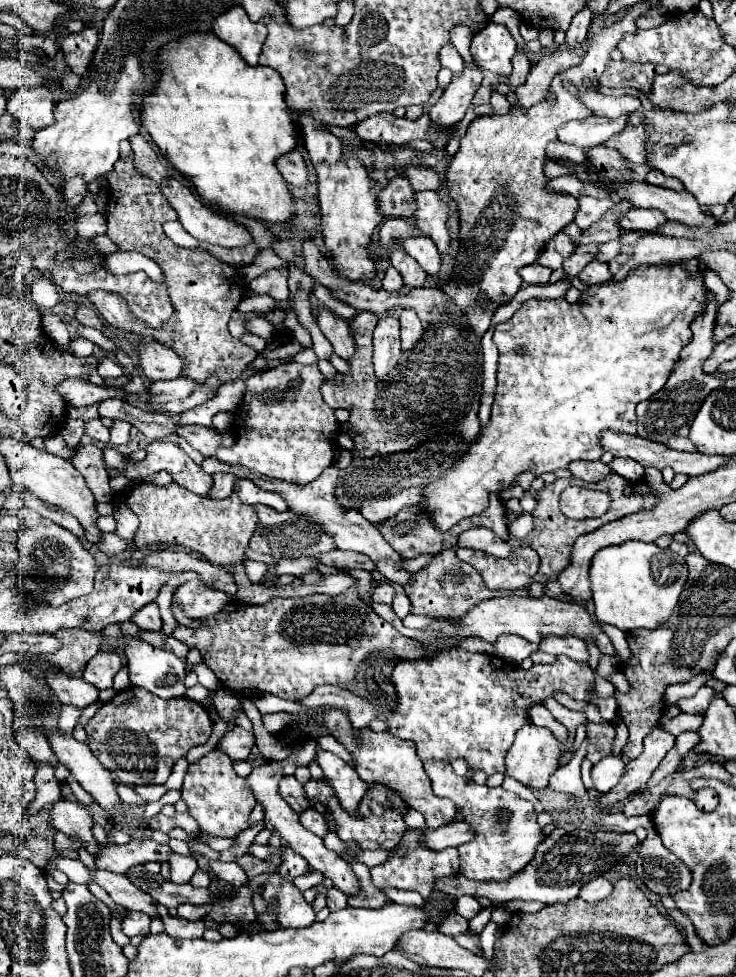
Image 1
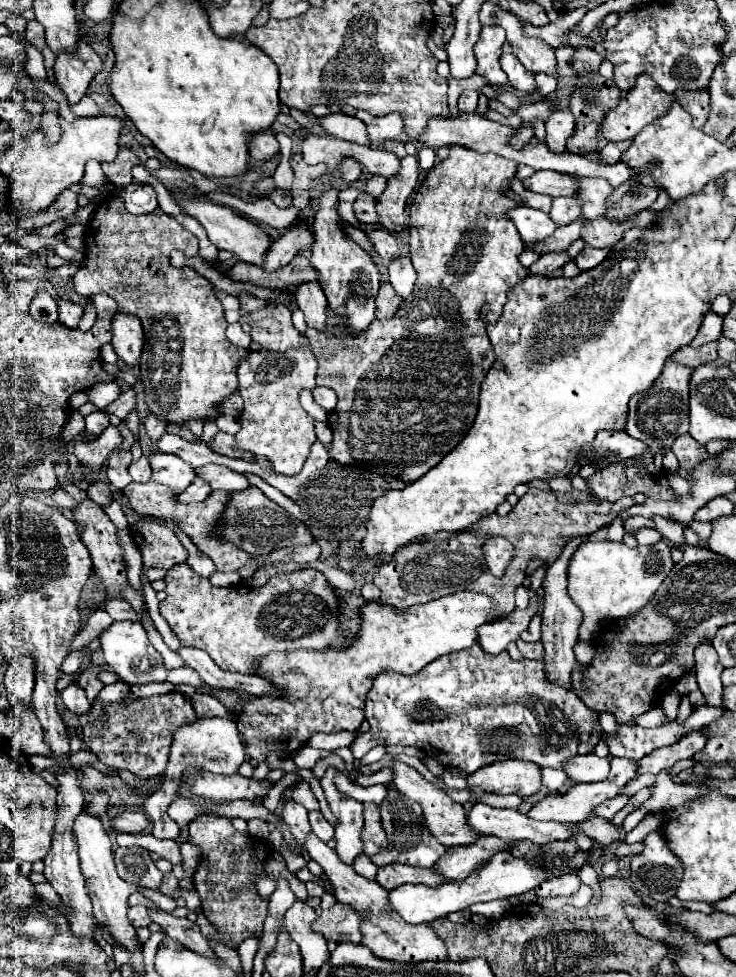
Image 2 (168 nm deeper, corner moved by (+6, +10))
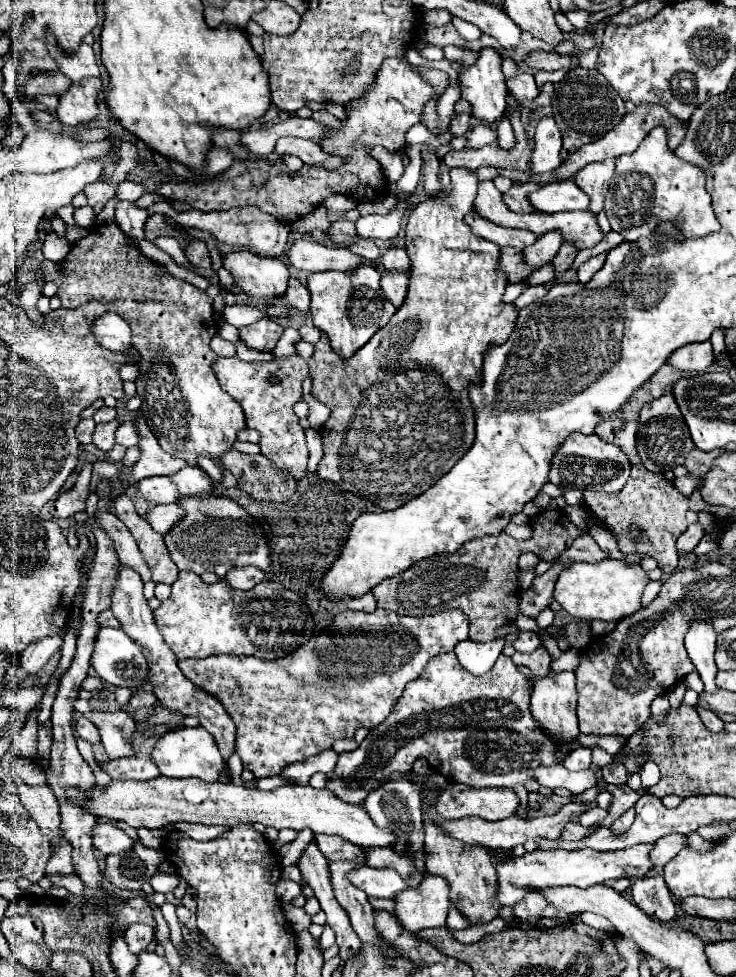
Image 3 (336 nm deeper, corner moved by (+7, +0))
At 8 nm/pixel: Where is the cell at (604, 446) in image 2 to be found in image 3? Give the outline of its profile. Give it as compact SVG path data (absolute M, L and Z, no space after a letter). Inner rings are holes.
M572 433L568 441L556 451L556 457L552 459L552 469L550 469L550 481L558 485L560 489L594 489L594 491L620 491L622 489L622 477L630 473L630 461L626 453L614 445L606 443L598 435L580 435Z

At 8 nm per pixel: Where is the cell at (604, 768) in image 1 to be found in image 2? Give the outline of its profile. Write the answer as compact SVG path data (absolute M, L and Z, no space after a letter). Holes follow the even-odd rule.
M595 753L575 755L573 759L569 759L569 763L565 763L563 771L575 783L603 781L609 775L609 757L601 759Z

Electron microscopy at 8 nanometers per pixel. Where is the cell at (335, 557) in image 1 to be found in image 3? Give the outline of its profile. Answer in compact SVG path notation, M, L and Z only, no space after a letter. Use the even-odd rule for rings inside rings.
M240 567L240 569L232 569L224 579L226 579L234 589L248 591L248 589L252 589L254 585L258 585L260 581L266 579L264 573L266 573L266 571L262 571L262 569L258 569L258 567Z

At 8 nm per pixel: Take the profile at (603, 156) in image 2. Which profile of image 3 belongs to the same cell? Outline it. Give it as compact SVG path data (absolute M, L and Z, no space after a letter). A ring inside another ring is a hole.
M614 159L602 163L590 163L576 175L576 185L590 195L590 211L600 213L604 207L604 197L608 193L610 179L614 177Z

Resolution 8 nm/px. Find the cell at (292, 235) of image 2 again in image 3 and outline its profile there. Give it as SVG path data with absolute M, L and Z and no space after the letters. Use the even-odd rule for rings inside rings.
M298 239L288 247L288 261L290 265L300 267L308 273L322 269L352 271L362 263L362 259L356 257L348 247L328 247L310 239Z

